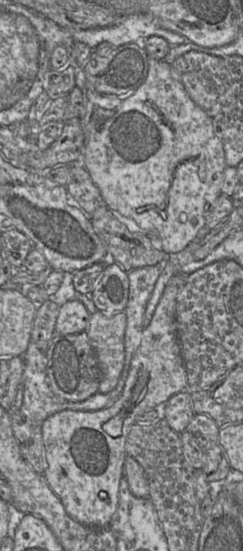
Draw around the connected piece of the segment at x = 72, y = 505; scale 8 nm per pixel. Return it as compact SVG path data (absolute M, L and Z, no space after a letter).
M187 274L171 277L149 325L143 330L139 347L131 359L123 391L116 402L97 411L59 411L41 423L44 445L43 473L67 513L76 521L106 527L116 513L120 480L124 476L125 443L136 417L173 395L187 390L186 370L176 331L176 298Z

